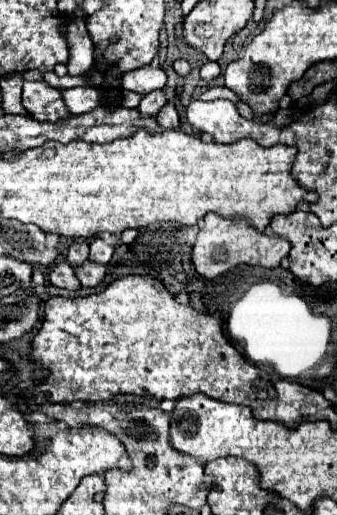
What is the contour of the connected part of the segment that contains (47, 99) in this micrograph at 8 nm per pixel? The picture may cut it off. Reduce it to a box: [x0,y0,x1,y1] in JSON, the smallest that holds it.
[22,81,68,121]

